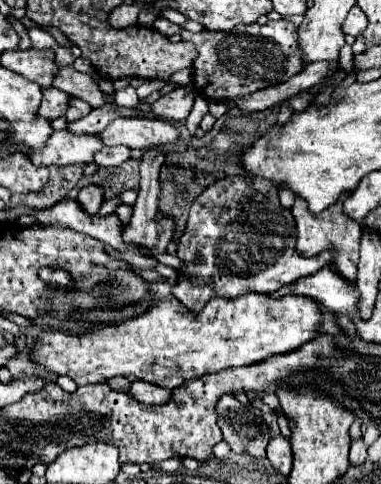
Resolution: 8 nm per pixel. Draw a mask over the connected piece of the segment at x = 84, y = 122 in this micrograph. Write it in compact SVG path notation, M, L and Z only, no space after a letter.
M104 104L102 108L94 108L88 116L82 116L82 120L68 122L66 128L78 134L100 134L112 120L130 118L130 116L140 116L140 114L132 108L110 108L110 104Z

